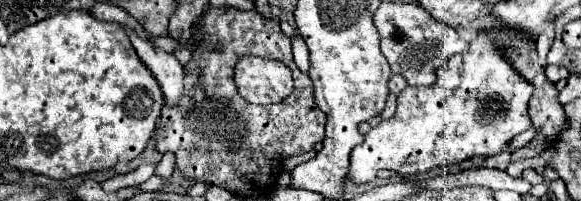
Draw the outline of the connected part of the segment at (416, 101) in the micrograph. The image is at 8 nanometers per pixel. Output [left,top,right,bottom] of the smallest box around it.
[347,32,533,184]

